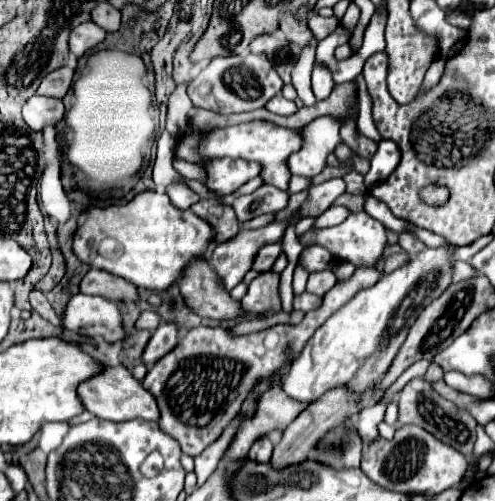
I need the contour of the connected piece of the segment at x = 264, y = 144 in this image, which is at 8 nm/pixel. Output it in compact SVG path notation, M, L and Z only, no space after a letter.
M251 120L251 122L239 124L239 126L205 132L201 136L201 144L197 146L197 152L207 162L213 158L243 158L243 160L259 162L263 182L271 184L275 188L287 190L289 178L291 178L287 160L291 154L299 152L303 148L303 144L305 144L303 128L285 128L285 126L267 122L267 120Z

